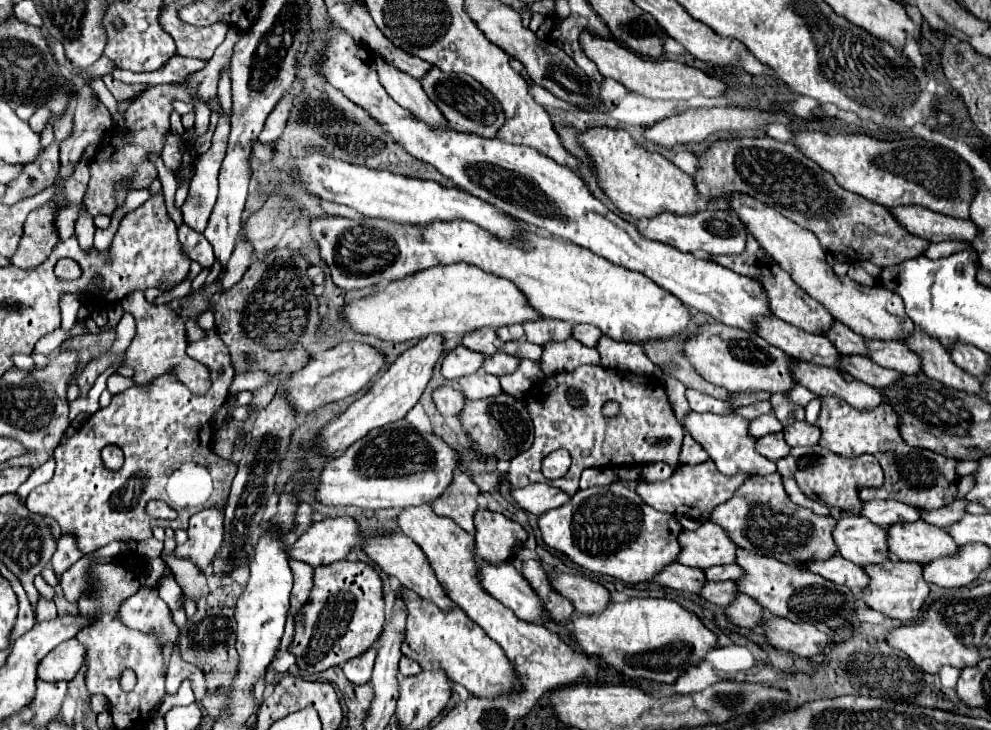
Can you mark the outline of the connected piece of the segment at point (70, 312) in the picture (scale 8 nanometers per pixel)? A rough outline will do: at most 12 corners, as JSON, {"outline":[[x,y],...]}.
{"outline":[[62,294],[62,328],[70,332],[78,318],[80,294]]}

